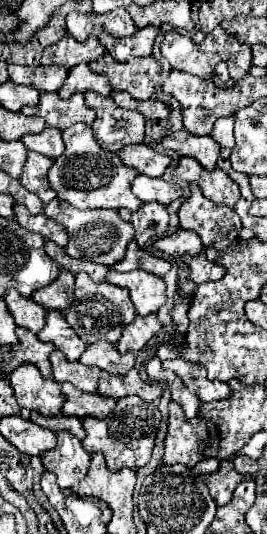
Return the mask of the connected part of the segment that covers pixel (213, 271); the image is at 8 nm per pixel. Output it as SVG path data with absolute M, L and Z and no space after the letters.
M202 249L202 253L198 253L198 257L184 257L186 265L190 267L190 279L200 285L206 281L218 281L222 277L222 273L226 273L226 269L222 269L222 265L214 265L212 261L206 259L206 253Z

